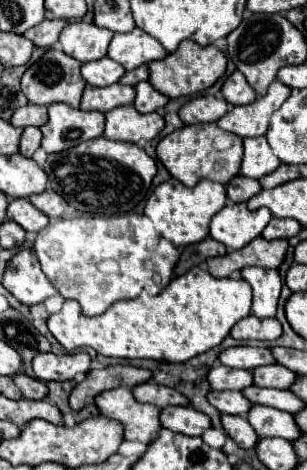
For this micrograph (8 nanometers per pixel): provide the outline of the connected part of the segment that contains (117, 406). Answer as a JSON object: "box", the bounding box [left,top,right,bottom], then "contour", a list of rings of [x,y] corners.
{"box":[94,388,160,444],"contour":[[[112,388],[100,392],[94,398],[100,414],[106,418],[114,418],[124,426],[126,440],[138,440],[148,444],[156,432],[160,430],[158,412],[160,408],[152,404],[140,404],[132,396],[132,388]]]}

